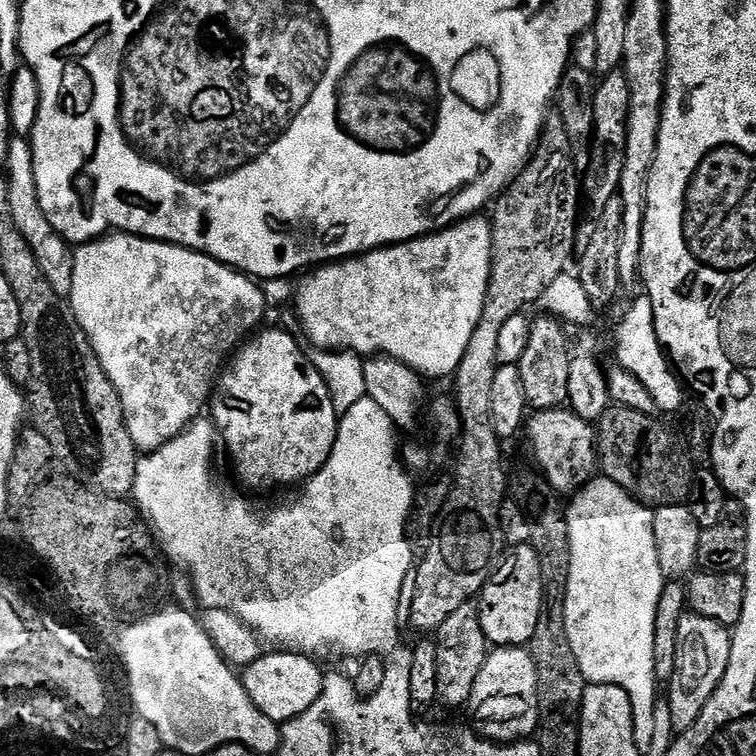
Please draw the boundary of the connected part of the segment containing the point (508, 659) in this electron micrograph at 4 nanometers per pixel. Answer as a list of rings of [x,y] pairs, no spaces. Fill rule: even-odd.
[[[500,646],[489,651],[481,668],[476,674],[469,698],[466,703],[471,731],[477,736],[493,742],[516,742],[528,738],[532,731],[538,728],[538,713],[536,711],[536,677],[532,675],[534,662],[524,646]]]

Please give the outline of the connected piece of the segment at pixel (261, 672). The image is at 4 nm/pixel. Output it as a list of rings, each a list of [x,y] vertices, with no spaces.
[[[272,650],[274,652],[261,654],[252,664],[245,667],[242,672],[242,683],[244,693],[248,696],[254,707],[260,711],[266,718],[270,718],[277,726],[283,725],[285,721],[292,720],[302,714],[312,703],[315,702],[320,694],[322,685],[322,673],[316,669],[317,661],[309,658],[307,655],[301,655],[299,652]]]

